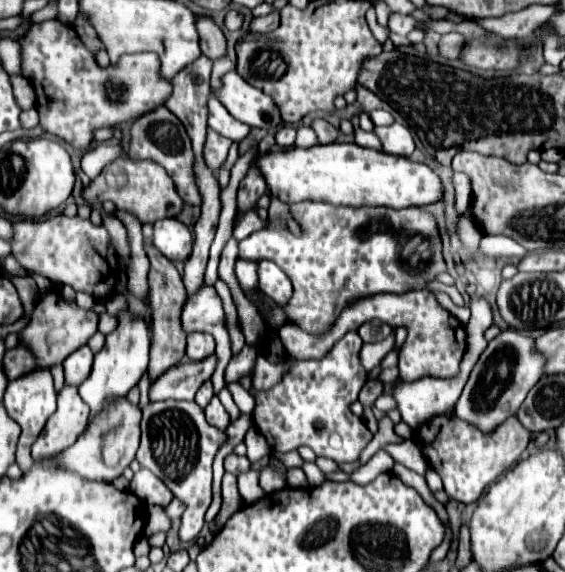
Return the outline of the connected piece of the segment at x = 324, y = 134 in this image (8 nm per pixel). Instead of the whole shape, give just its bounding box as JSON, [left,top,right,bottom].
[312,118,338,144]

